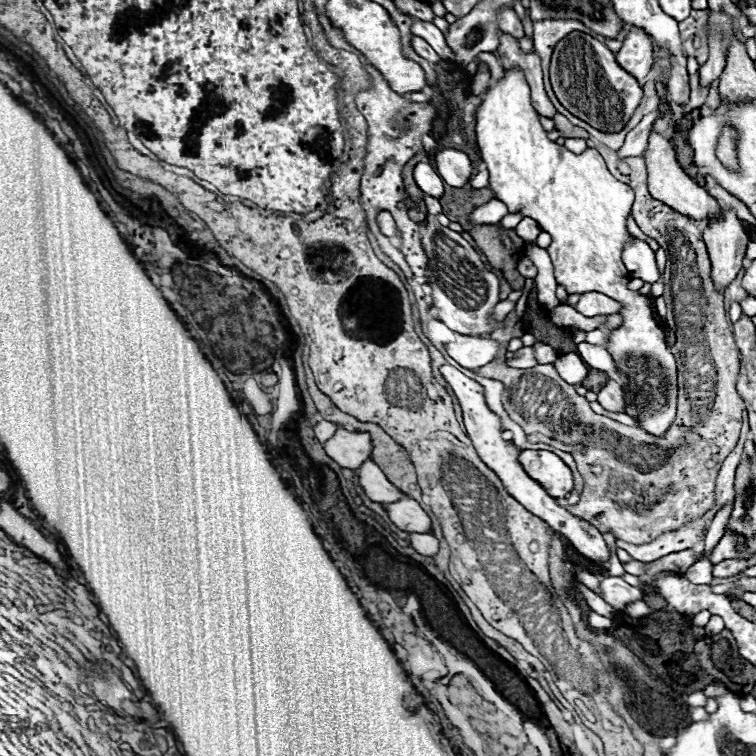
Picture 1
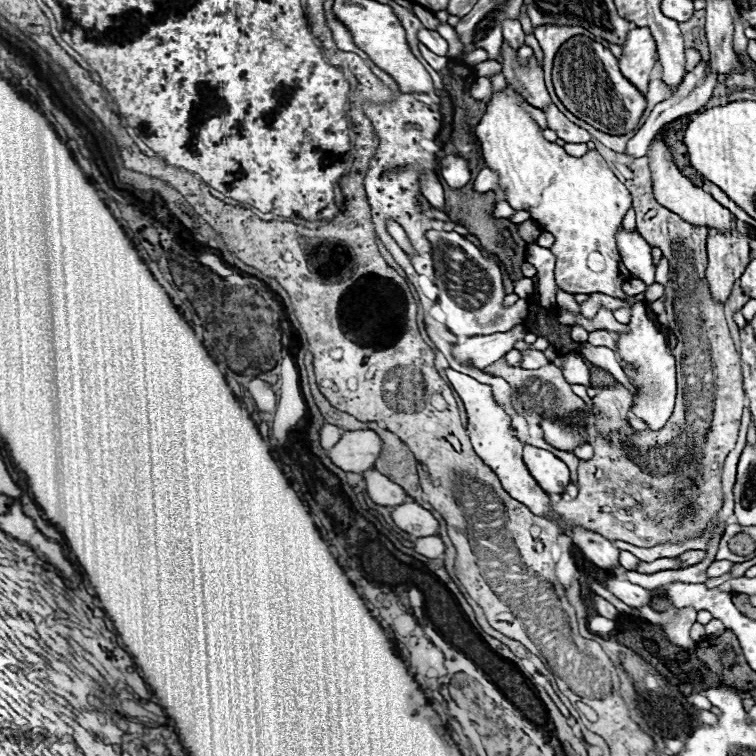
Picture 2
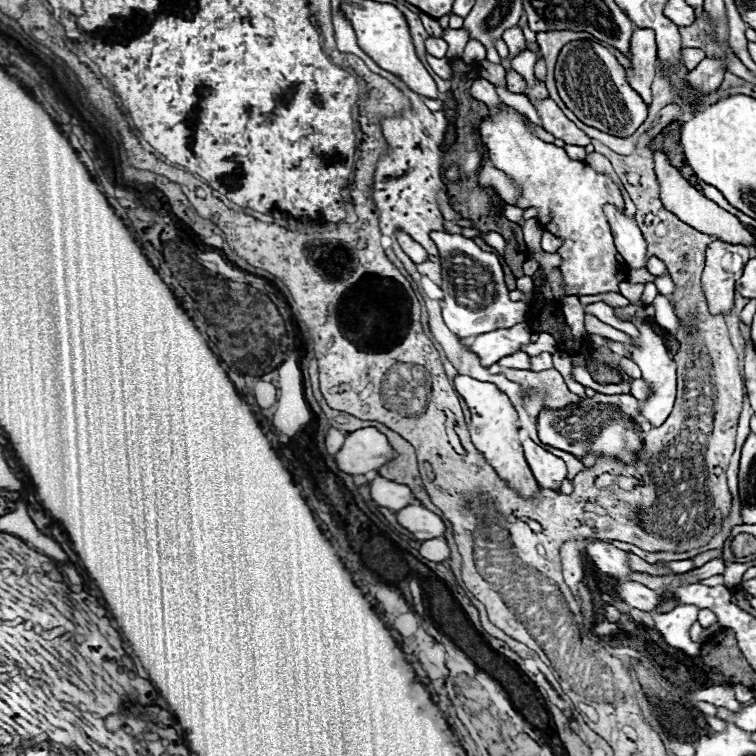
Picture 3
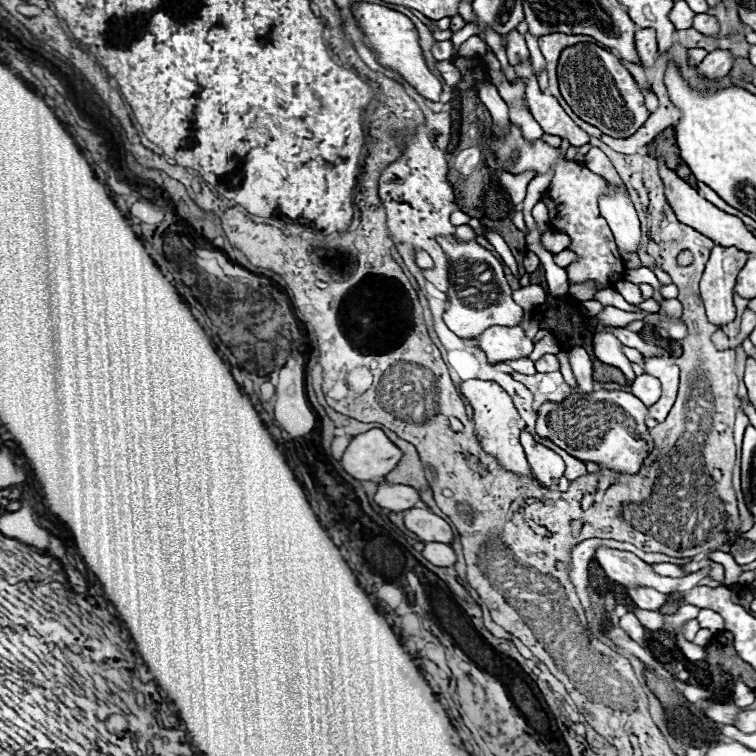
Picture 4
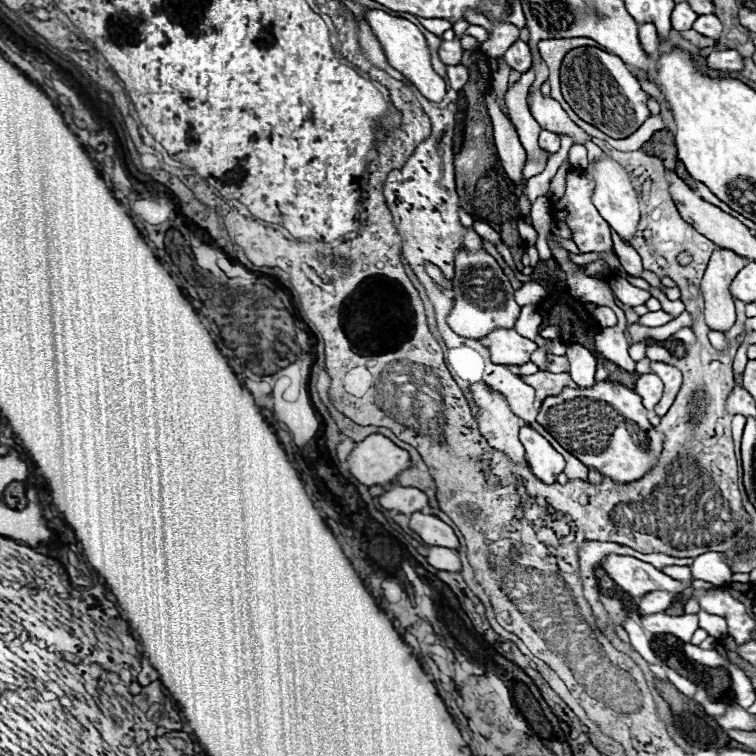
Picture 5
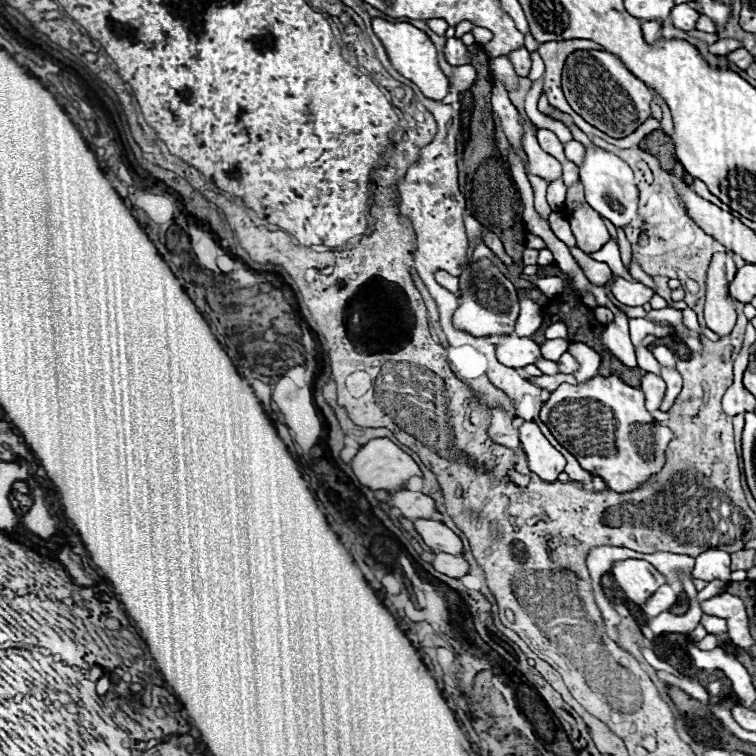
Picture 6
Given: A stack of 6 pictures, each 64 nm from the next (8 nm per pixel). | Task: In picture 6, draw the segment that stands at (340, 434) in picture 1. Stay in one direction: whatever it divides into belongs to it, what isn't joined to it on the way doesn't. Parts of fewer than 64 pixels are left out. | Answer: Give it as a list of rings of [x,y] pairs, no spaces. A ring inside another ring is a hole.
[[[372,438],[350,462],[360,484],[372,490],[402,490],[412,476],[422,476],[418,464],[388,438]]]

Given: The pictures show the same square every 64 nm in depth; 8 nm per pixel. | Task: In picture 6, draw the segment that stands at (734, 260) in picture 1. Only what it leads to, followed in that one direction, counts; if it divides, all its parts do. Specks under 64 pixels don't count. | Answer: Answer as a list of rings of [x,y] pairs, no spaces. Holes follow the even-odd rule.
[[[716,252],[708,266],[704,318],[706,326],[714,330],[718,336],[730,334],[736,324],[734,302],[728,294],[728,284],[732,282],[736,270],[738,266],[732,258],[732,252]]]

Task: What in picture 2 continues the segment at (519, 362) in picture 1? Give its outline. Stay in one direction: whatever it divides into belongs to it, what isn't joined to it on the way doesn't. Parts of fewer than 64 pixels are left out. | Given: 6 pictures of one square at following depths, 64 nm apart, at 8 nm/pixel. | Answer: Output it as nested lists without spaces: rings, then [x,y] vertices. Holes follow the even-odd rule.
[[[522,350],[522,360],[520,360],[522,368],[536,370],[536,368],[542,368],[544,364],[548,364],[548,360],[540,350]]]

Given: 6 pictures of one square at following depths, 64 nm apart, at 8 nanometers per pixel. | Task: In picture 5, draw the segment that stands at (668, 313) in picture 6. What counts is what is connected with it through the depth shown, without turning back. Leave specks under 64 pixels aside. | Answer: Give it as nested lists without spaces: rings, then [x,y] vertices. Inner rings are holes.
[[[658,310],[658,312],[648,312],[648,314],[640,316],[638,324],[640,324],[640,326],[664,326],[664,324],[668,324],[670,320],[674,320],[670,314]]]

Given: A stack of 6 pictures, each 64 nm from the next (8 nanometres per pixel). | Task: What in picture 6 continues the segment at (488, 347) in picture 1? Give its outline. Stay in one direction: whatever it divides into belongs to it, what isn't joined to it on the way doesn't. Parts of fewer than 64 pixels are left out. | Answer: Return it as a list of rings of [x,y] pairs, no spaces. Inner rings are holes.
[[[500,334],[494,336],[496,358],[500,364],[510,368],[524,368],[534,364],[540,356],[540,346],[532,338],[520,338],[516,334]]]

